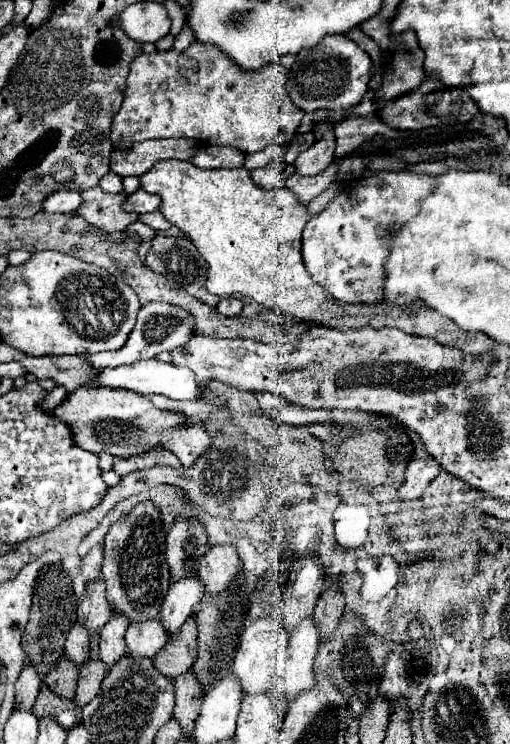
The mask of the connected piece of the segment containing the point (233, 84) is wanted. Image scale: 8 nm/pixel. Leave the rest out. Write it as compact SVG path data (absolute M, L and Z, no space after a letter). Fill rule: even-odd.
M192 42L184 52L166 50L140 54L132 62L122 106L112 120L112 144L122 150L150 138L192 138L202 146L232 146L244 154L258 152L270 144L282 144L296 134L304 116L284 90L286 72L288 70L280 62L266 64L262 70L244 70L226 52L214 44L202 42Z

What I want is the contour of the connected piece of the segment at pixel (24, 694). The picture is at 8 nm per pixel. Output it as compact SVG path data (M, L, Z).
M24 668L16 682L16 708L32 710L36 696L40 692L40 674L36 668Z

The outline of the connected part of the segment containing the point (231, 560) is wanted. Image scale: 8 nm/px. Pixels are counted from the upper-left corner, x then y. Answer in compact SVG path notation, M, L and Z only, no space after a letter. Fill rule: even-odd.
M230 544L214 546L200 562L198 578L204 584L204 592L218 596L230 588L238 574L238 552Z

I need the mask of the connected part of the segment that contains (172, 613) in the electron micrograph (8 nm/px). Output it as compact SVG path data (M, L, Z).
M180 580L180 584L172 584L170 590L168 590L168 596L164 598L164 604L162 604L162 610L160 610L160 622L166 630L166 634L170 638L178 636L182 624L186 622L188 616L192 616L198 606L200 606L200 580Z

